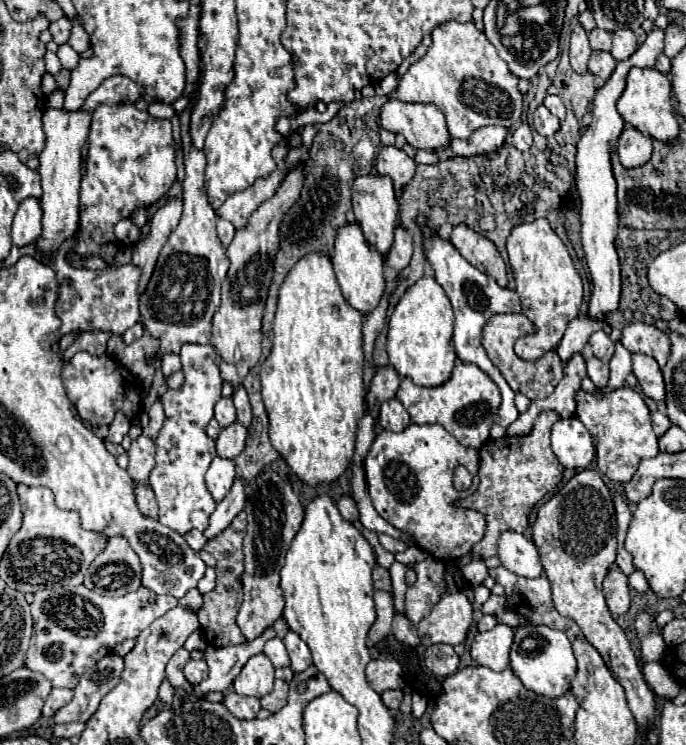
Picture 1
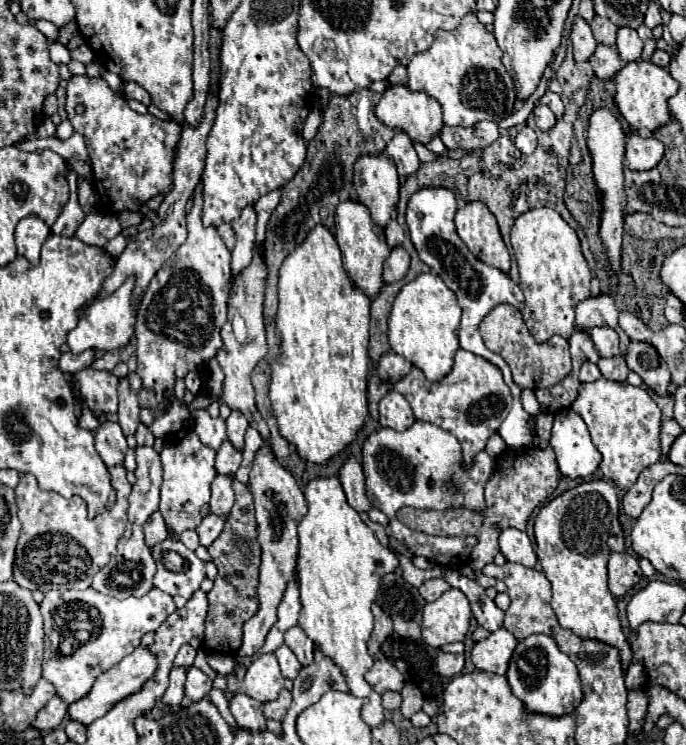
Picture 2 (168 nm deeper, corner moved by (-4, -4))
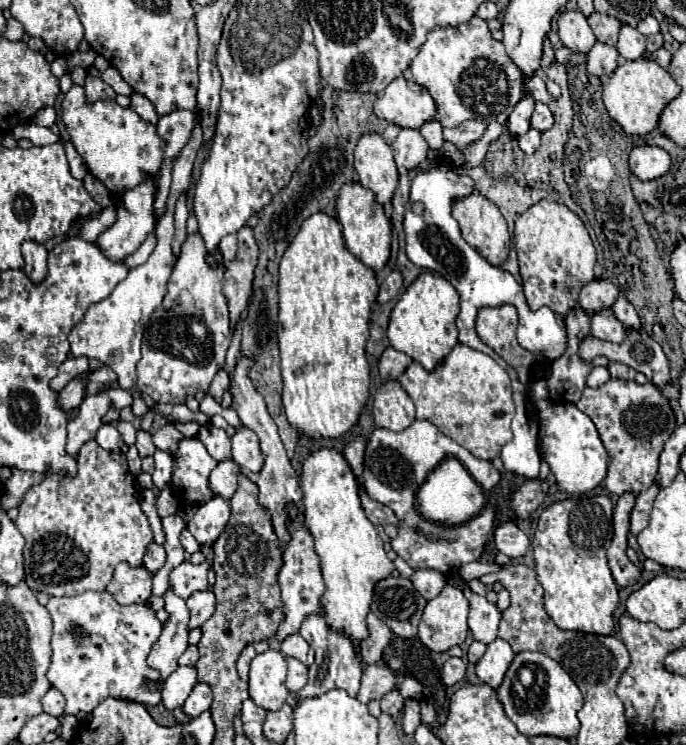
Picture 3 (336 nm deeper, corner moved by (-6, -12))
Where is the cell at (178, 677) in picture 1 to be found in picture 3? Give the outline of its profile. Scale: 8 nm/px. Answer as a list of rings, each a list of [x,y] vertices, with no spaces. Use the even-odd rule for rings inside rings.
[[[188,646],[186,652],[178,660],[180,666],[194,666],[196,662],[198,662],[198,648],[196,646]]]

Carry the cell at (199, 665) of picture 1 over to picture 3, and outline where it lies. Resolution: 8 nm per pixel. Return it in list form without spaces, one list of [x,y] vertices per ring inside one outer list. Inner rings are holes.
[[[198,682],[194,686],[194,690],[190,692],[190,696],[186,698],[182,710],[188,714],[188,716],[200,716],[204,710],[208,710],[212,704],[212,692],[210,692],[210,686],[204,684],[204,682]]]

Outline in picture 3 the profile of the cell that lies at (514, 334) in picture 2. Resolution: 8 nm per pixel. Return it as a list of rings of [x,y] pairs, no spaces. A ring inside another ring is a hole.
[[[498,306],[498,308],[482,308],[476,318],[476,332],[484,344],[488,344],[502,360],[506,360],[518,374],[518,380],[522,384],[530,384],[536,378],[538,368],[550,368],[550,360],[542,352],[528,352],[524,350],[516,340],[516,326],[518,326],[518,314],[514,306]]]

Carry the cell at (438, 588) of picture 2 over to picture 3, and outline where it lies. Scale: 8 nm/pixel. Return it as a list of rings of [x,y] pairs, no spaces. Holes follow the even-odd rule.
[[[416,570],[410,580],[412,580],[414,588],[420,592],[420,596],[426,600],[436,598],[442,592],[442,588],[446,586],[446,578],[434,570]]]

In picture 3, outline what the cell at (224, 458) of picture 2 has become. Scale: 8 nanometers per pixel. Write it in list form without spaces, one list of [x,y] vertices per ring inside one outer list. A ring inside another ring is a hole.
[[[222,460],[210,474],[210,488],[214,488],[216,496],[232,498],[236,492],[238,474],[240,474],[240,468],[234,460]]]

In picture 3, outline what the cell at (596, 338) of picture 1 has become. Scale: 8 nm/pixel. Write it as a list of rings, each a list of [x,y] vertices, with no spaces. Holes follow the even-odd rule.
[[[598,312],[590,320],[592,320],[594,338],[614,342],[614,344],[622,344],[622,340],[626,338],[626,330],[622,328],[622,324],[618,324],[612,312]]]

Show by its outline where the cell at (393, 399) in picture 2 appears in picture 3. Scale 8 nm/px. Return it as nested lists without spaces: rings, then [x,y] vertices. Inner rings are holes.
[[[386,382],[374,396],[374,422],[380,428],[402,432],[414,422],[414,404],[398,382]]]

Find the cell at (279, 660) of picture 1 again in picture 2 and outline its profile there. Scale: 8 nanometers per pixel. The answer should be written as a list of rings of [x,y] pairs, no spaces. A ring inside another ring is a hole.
[[[284,644],[284,646],[280,646],[276,652],[276,658],[278,658],[278,662],[280,662],[280,668],[282,668],[282,674],[284,674],[284,678],[290,678],[290,680],[294,680],[296,676],[298,676],[298,672],[300,672],[300,668],[302,668],[302,664],[298,662],[298,658],[294,656],[294,652]]]

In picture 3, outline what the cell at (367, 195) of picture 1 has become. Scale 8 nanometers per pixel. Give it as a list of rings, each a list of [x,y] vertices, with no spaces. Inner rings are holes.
[[[364,134],[354,150],[358,182],[372,190],[378,204],[388,204],[398,188],[398,170],[392,148],[378,134]]]

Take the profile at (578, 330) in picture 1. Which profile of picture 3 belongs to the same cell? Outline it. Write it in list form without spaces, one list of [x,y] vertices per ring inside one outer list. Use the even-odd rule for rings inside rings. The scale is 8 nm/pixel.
[[[594,280],[580,292],[580,308],[586,314],[596,314],[600,310],[610,310],[618,298],[618,288],[608,280]]]

